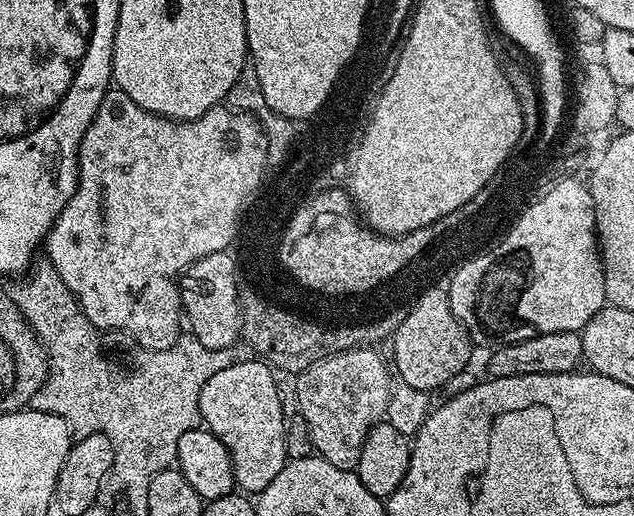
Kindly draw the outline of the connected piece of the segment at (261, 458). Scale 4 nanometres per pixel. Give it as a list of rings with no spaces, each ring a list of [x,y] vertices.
[[[242,358],[232,369],[219,369],[207,385],[199,393],[199,413],[201,422],[227,449],[233,466],[234,484],[242,492],[260,493],[279,477],[284,469],[287,456],[285,453],[285,428],[287,426],[287,415],[281,412],[281,395],[277,392],[277,383],[273,380],[274,368],[259,359]]]

